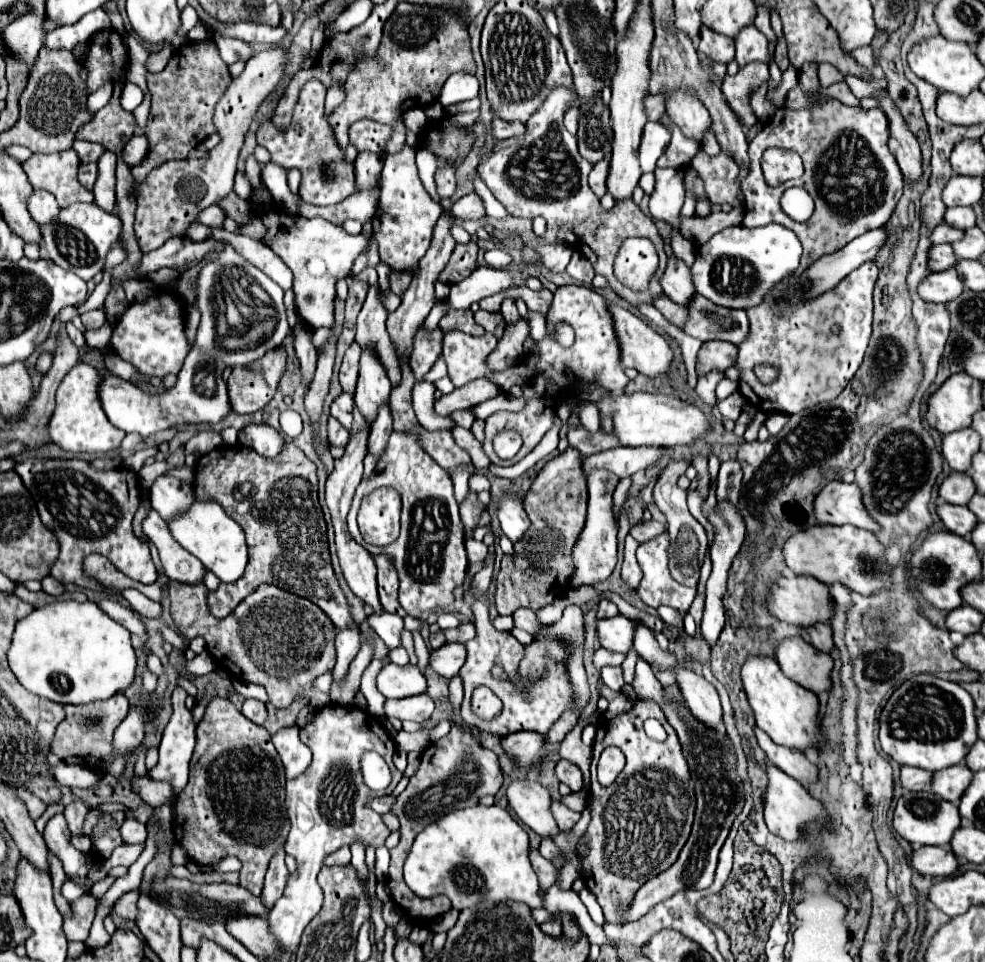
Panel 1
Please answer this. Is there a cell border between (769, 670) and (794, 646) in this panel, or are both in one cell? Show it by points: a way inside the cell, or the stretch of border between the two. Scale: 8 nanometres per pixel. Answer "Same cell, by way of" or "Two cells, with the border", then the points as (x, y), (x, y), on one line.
Two cells, with the border (774, 657), (778, 661), (782, 672), (788, 678), (794, 680), (795, 683), (799, 682), (804, 688), (818, 695)

